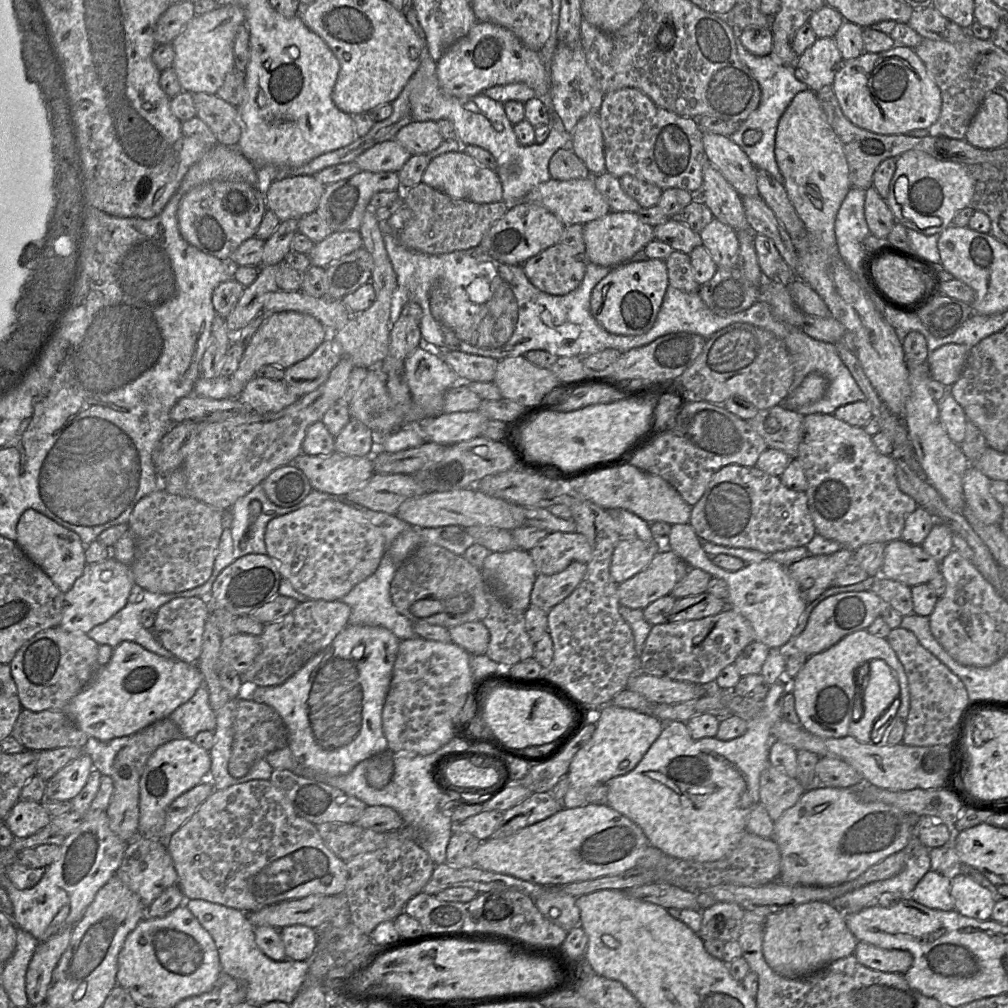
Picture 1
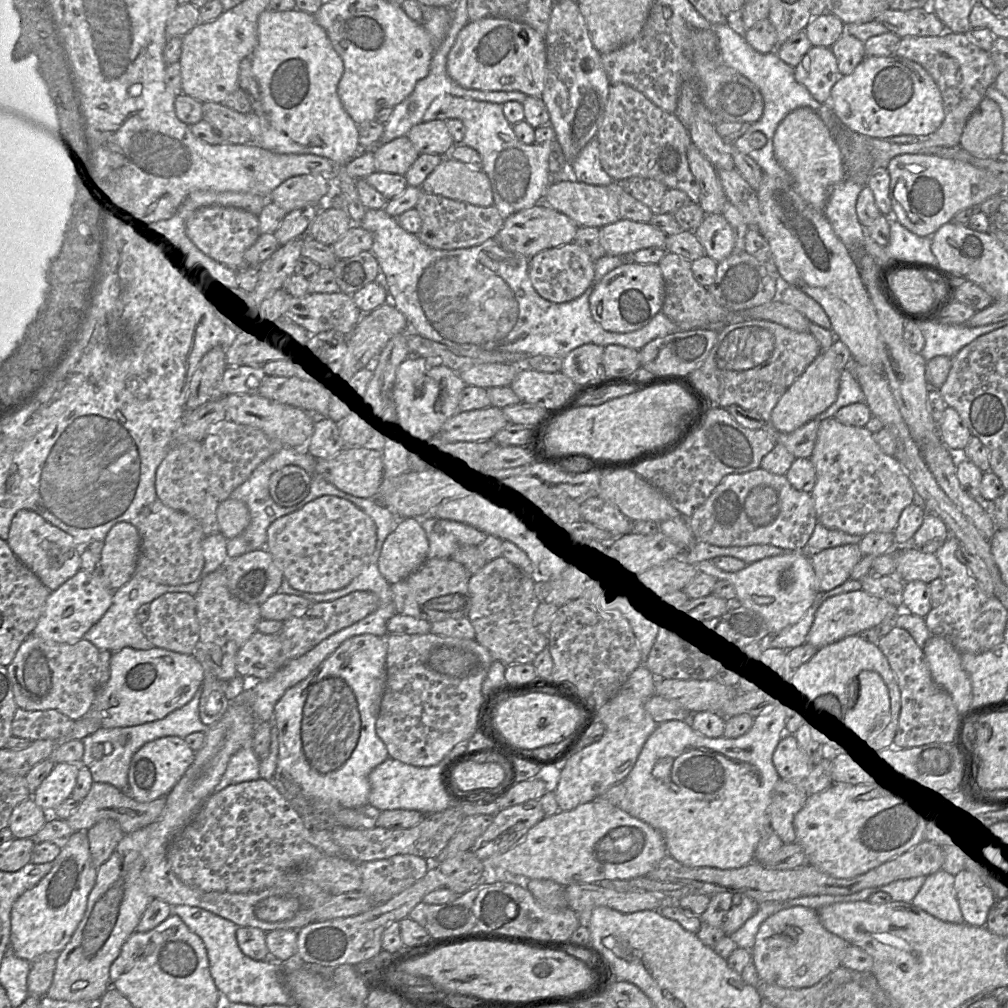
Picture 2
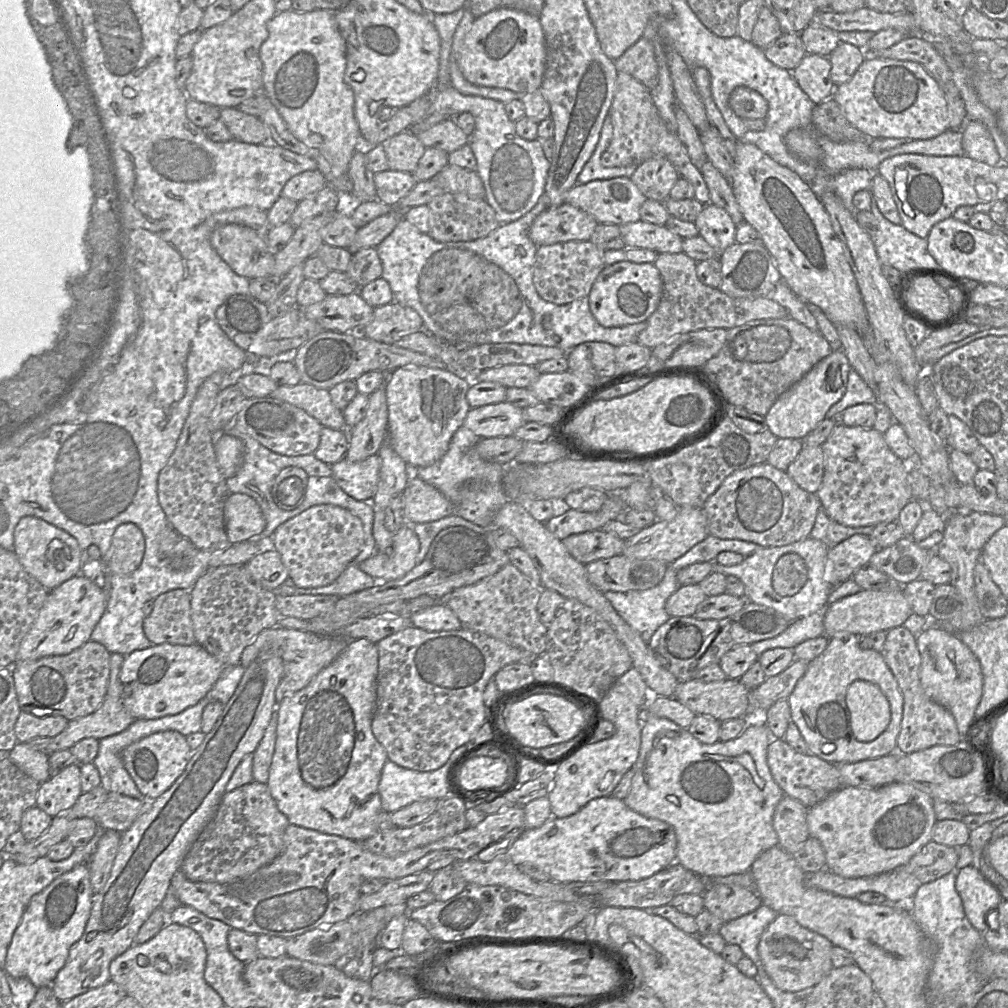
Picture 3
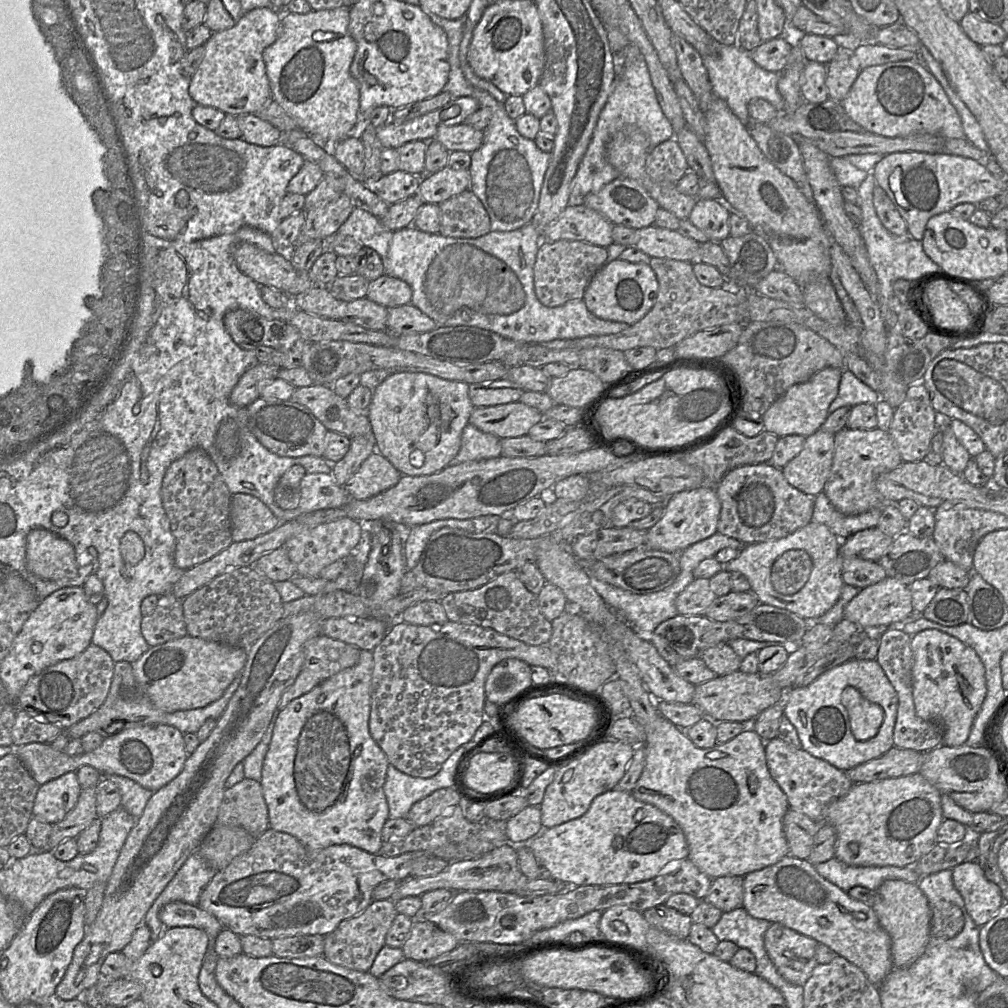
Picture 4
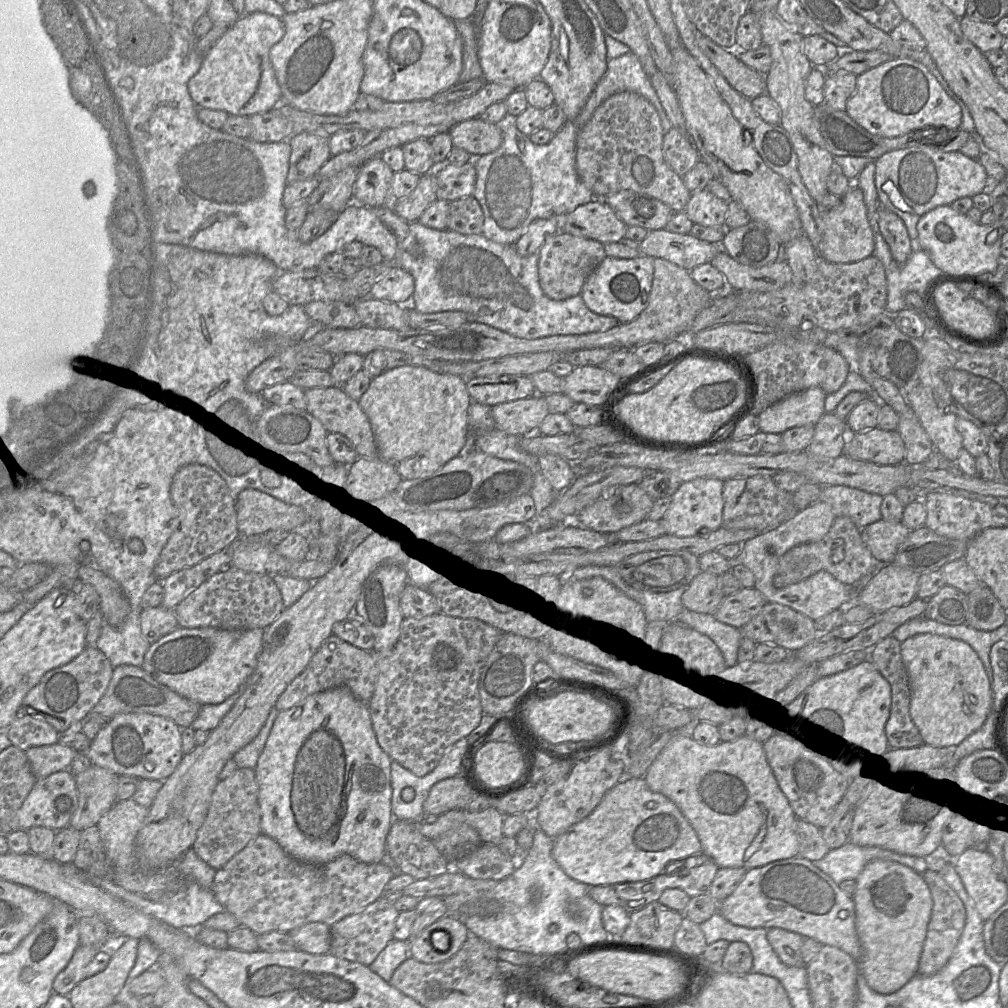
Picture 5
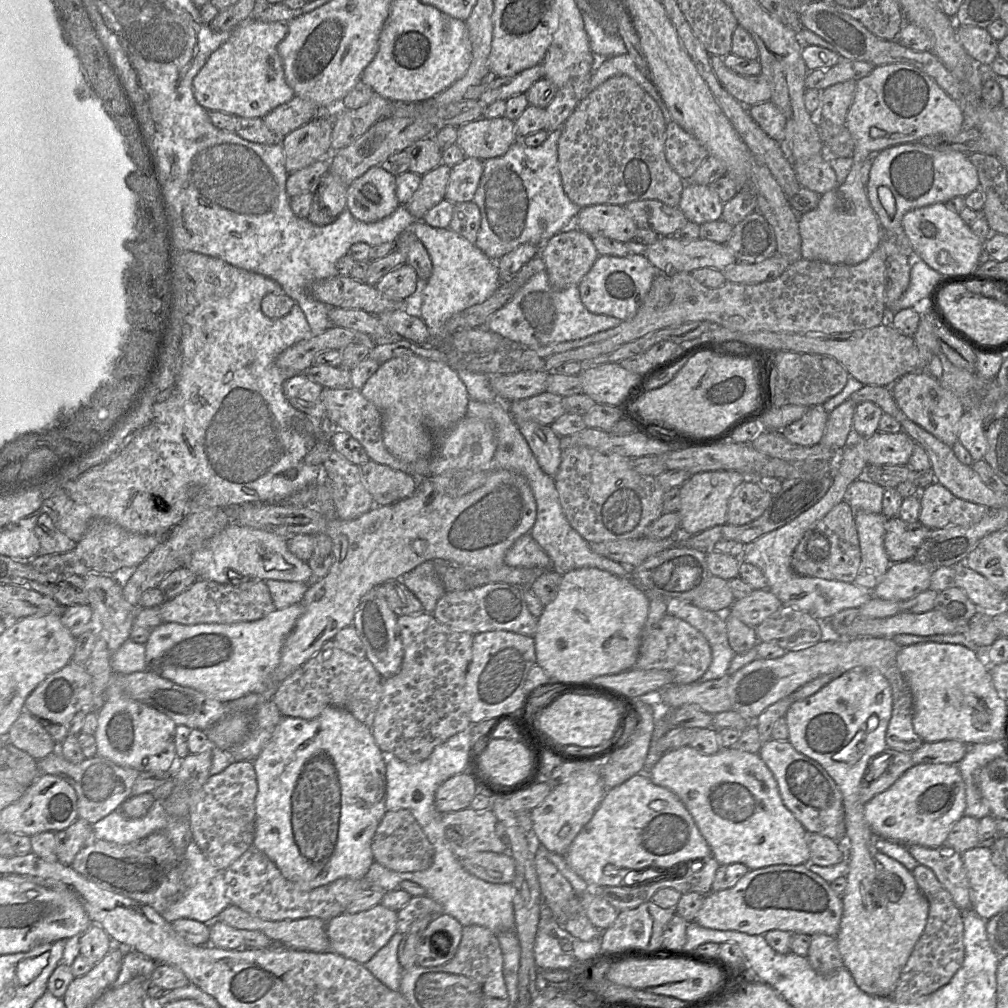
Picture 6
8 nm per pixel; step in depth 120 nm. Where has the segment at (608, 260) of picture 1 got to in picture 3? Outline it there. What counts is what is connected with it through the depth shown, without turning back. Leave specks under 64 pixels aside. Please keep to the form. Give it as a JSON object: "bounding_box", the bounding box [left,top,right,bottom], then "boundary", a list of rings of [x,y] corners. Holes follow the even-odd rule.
{"bounding_box":[619,221,683,253],"boundary":[[[636,221],[619,226],[626,248],[644,248],[663,253],[681,253],[683,238],[664,225]]]}

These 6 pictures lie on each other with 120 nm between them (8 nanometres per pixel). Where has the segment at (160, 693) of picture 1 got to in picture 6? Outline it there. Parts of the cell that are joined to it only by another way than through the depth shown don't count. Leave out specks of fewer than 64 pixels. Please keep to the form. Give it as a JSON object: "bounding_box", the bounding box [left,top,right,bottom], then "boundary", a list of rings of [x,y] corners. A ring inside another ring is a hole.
{"bounding_box":[145,604,302,702],"boundary":[[[293,604],[251,622],[162,623],[151,631],[145,643],[146,671],[220,702],[251,693],[272,694],[272,674],[280,662],[284,641],[301,615],[302,605]]]}

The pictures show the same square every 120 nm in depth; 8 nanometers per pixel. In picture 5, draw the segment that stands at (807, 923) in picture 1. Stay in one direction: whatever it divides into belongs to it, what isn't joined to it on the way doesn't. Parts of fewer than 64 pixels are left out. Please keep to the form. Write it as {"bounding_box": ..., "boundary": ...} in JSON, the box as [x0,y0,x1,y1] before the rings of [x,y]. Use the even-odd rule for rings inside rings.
{"bounding_box":[766,928,804,966],"boundary":[[[782,928],[767,929],[766,938],[779,959],[789,966],[801,966],[801,948],[804,937]]]}

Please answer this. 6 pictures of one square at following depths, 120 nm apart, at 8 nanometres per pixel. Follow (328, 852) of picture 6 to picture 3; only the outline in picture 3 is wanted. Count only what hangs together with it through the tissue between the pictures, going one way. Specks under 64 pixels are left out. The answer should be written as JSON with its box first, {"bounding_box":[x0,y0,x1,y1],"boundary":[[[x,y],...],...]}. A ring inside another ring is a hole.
{"bounding_box":[267,638,388,841],"boundary":[[[365,638],[350,640],[346,649],[306,687],[287,695],[276,705],[277,738],[267,786],[291,825],[354,841],[366,840],[378,832],[376,819],[382,811],[378,785],[388,760],[385,748],[372,731],[377,701],[378,658],[377,644]]]}

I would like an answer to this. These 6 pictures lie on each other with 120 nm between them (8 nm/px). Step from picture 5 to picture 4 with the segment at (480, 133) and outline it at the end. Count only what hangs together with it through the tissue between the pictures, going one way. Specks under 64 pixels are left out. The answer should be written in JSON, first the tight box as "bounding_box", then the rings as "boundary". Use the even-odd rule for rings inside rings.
{"bounding_box":[434,123,484,154],"boundary":[[[461,123],[441,127],[434,139],[439,141],[449,152],[465,151],[472,154],[482,146],[484,133],[469,124]]]}

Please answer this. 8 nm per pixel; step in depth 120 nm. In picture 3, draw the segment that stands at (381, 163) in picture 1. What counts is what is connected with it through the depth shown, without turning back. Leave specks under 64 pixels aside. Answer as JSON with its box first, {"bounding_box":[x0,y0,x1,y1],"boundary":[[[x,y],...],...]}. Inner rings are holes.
{"bounding_box":[384,130,426,174],"boundary":[[[409,130],[390,138],[384,147],[389,170],[412,174],[426,150],[416,134]]]}

